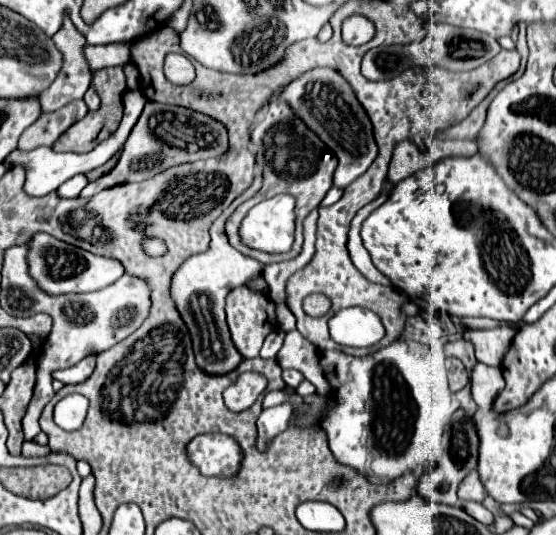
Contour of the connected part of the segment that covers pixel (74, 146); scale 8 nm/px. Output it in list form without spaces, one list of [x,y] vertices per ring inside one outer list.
[[[105,67],[95,71],[93,75],[93,87],[97,91],[97,95],[101,97],[101,105],[97,111],[89,111],[81,121],[77,121],[75,125],[71,125],[55,143],[53,149],[55,151],[69,151],[69,153],[89,153],[97,147],[97,143],[109,135],[113,135],[113,131],[117,129],[121,117],[123,117],[123,103],[121,103],[121,93],[127,87],[126,77],[121,67]]]

